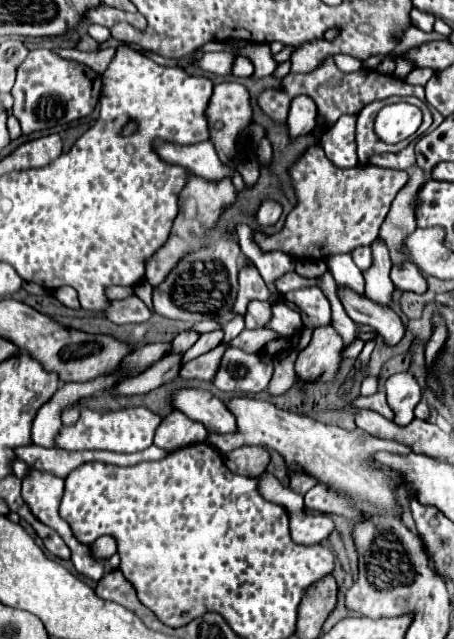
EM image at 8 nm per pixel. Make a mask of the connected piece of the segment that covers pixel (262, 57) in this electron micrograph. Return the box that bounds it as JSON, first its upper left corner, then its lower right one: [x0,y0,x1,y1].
[233,43,277,79]

